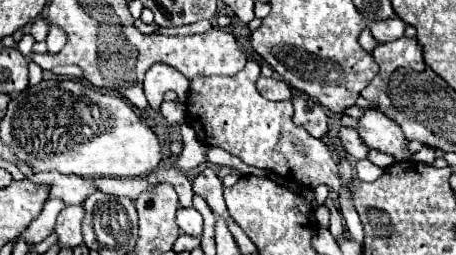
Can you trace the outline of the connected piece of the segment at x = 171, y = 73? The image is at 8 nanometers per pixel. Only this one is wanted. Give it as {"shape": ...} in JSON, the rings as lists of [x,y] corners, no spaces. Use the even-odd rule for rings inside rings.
{"shape":[[[153,64],[145,74],[145,96],[147,96],[149,106],[155,112],[159,112],[163,94],[167,90],[177,92],[179,100],[185,103],[189,91],[189,80],[167,64]]]}

